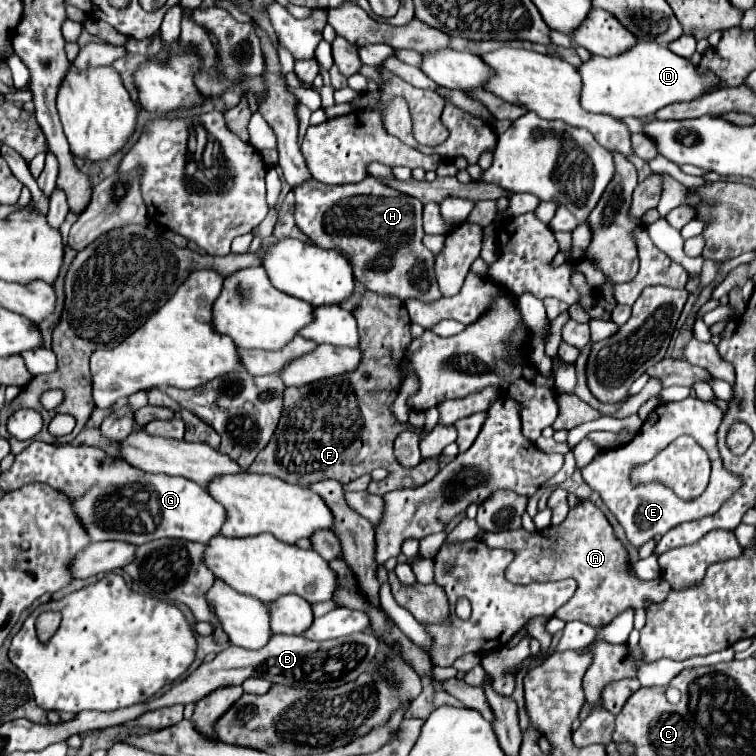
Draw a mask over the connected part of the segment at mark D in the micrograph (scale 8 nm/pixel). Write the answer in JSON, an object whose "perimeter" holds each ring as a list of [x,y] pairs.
{"perimeter":[[[639,40],[633,48],[613,58],[591,56],[577,68],[577,72],[583,82],[579,96],[581,106],[593,114],[607,114],[613,118],[651,116],[667,104],[701,98],[709,86],[719,82],[713,72],[699,74],[697,66],[693,66],[687,58],[647,40]]]}

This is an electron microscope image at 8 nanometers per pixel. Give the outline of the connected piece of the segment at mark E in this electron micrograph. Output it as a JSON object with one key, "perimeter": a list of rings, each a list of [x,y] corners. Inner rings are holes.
{"perimeter":[[[689,396],[681,402],[661,404],[649,414],[649,418],[641,426],[641,430],[635,434],[635,438],[629,444],[625,444],[617,450],[599,452],[593,458],[593,462],[583,468],[583,480],[603,498],[607,508],[615,514],[619,524],[625,528],[625,534],[635,548],[641,548],[641,544],[645,544],[647,540],[651,540],[657,534],[665,534],[667,530],[675,528],[677,524],[715,514],[719,510],[719,506],[741,486],[741,478],[733,476],[731,472],[727,472],[723,468],[723,462],[717,452],[715,432],[721,424],[721,418],[723,418],[721,408],[717,408],[711,402],[703,402],[695,396]],[[679,436],[693,436],[693,440],[697,440],[697,444],[701,444],[701,448],[705,448],[705,452],[709,454],[709,460],[711,460],[709,486],[695,500],[681,500],[675,492],[669,492],[669,488],[665,488],[663,484],[657,484],[657,482],[637,484],[631,480],[631,472],[633,472],[633,468],[637,468],[637,464],[645,464],[645,462],[653,460],[653,456],[657,456],[657,452],[661,452],[667,444],[671,444]]]}

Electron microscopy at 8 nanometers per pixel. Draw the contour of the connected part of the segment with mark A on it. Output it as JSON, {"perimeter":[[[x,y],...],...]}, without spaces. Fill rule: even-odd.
{"perimeter":[[[579,500],[557,528],[549,526],[537,532],[527,532],[525,528],[487,532],[483,534],[483,542],[491,548],[507,548],[515,552],[513,562],[505,570],[505,578],[513,584],[573,578],[577,582],[573,600],[555,612],[555,618],[563,622],[579,620],[589,626],[607,626],[627,608],[645,608],[649,602],[663,602],[671,590],[661,578],[639,580],[629,570],[629,554],[625,546],[615,536],[605,514],[591,500]]]}

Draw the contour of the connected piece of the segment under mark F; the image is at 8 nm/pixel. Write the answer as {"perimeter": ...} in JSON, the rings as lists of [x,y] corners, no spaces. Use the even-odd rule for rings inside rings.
{"perimeter":[[[367,292],[353,310],[353,316],[361,336],[359,350],[361,356],[365,356],[365,360],[361,360],[361,368],[355,368],[345,376],[335,376],[333,380],[317,380],[313,384],[285,388],[277,432],[273,432],[273,440],[269,440],[269,444],[257,454],[249,472],[277,476],[289,484],[307,488],[309,484],[327,478],[347,484],[383,466],[391,470],[389,478],[371,482],[367,488],[367,492],[377,496],[397,488],[417,488],[439,472],[437,458],[425,460],[415,468],[403,468],[393,456],[395,436],[403,432],[403,428],[417,432],[417,428],[411,424],[399,424],[389,412],[389,406],[397,398],[397,390],[403,380],[399,360],[403,348],[409,346],[409,340],[413,340],[409,332],[411,320],[405,304],[397,298],[381,298]]]}

